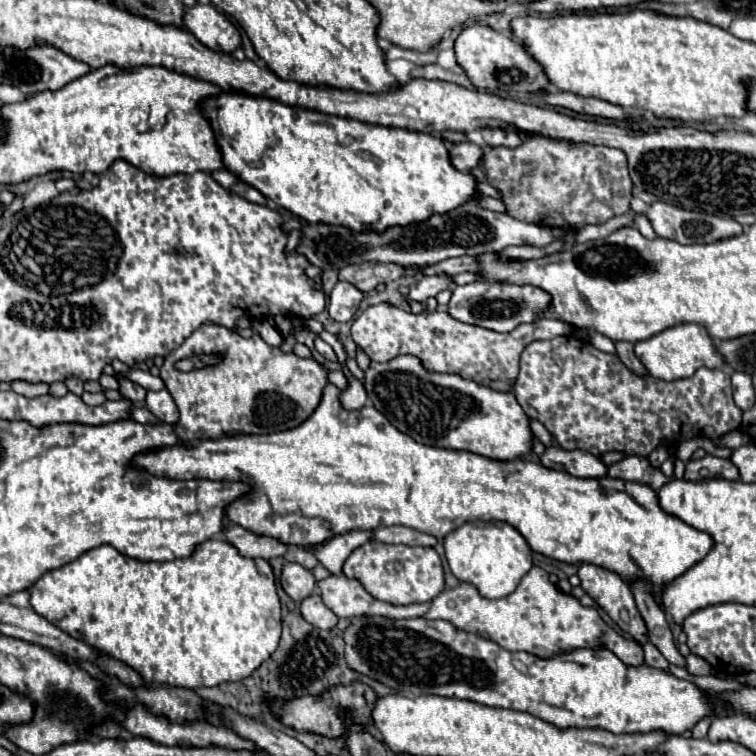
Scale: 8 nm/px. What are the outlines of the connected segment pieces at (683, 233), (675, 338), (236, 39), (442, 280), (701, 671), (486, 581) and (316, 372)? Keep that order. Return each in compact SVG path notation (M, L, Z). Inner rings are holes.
M656 201L650 205L646 217L658 237L674 239L678 243L714 243L742 233L742 225L734 219L686 211L682 207Z
M682 323L682 325L674 325L668 327L666 331L660 331L658 335L638 341L634 345L634 353L638 355L638 359L642 361L642 365L648 369L648 373L652 377L658 379L666 379L666 381L674 381L674 379L686 379L690 375L694 375L694 371L698 367L708 367L708 369L716 369L724 365L722 355L716 351L714 341L710 339L710 335L704 331L704 327L698 327L696 323Z
M196 3L184 13L186 29L206 47L232 53L240 47L240 33L214 5Z
M434 275L434 277L422 277L418 279L414 285L410 285L410 291L406 295L406 301L426 301L428 297L436 297L438 291L442 289L450 289L452 283L450 283L450 277L446 275Z
M692 653L686 657L686 671L688 671L690 675L710 675L710 673L712 673L710 665L708 665L702 657L692 655Z
M504 521L464 523L444 537L444 549L452 573L460 581L478 587L478 591L488 599L510 595L532 567L532 551L526 539Z
M204 323L178 349L166 355L164 365L160 367L160 377L178 405L180 419L176 425L176 435L184 443L194 443L200 439L216 439L222 433L250 435L250 433L274 433L278 429L280 431L292 429L312 415L312 411L318 407L322 399L322 389L328 383L326 369L314 359L300 359L294 353L282 353L280 347L264 343L258 333L254 333L250 339L244 339L236 331L230 331L216 323ZM206 349L218 349L222 359L216 365L206 365L186 373L174 367L174 361L186 359L194 353L206 353Z

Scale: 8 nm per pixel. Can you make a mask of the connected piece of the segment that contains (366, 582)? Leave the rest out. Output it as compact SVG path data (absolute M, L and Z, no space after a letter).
M364 543L344 563L344 575L358 579L366 591L392 605L426 603L444 591L444 571L438 553L432 547L408 547L408 545L386 545L386 543Z

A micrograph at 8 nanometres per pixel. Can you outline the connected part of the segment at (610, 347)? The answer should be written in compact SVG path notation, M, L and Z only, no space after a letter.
M590 331L590 343L597 349L607 352L607 353L616 353L615 349L615 343L611 340L608 339L608 337L596 333L596 331Z

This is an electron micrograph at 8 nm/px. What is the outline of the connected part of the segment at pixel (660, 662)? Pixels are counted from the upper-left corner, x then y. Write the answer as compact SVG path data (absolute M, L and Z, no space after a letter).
M652 643L644 645L644 663L650 665L650 667L656 667L656 669L664 669L664 671L668 671L668 665L670 665L664 659L664 655Z

